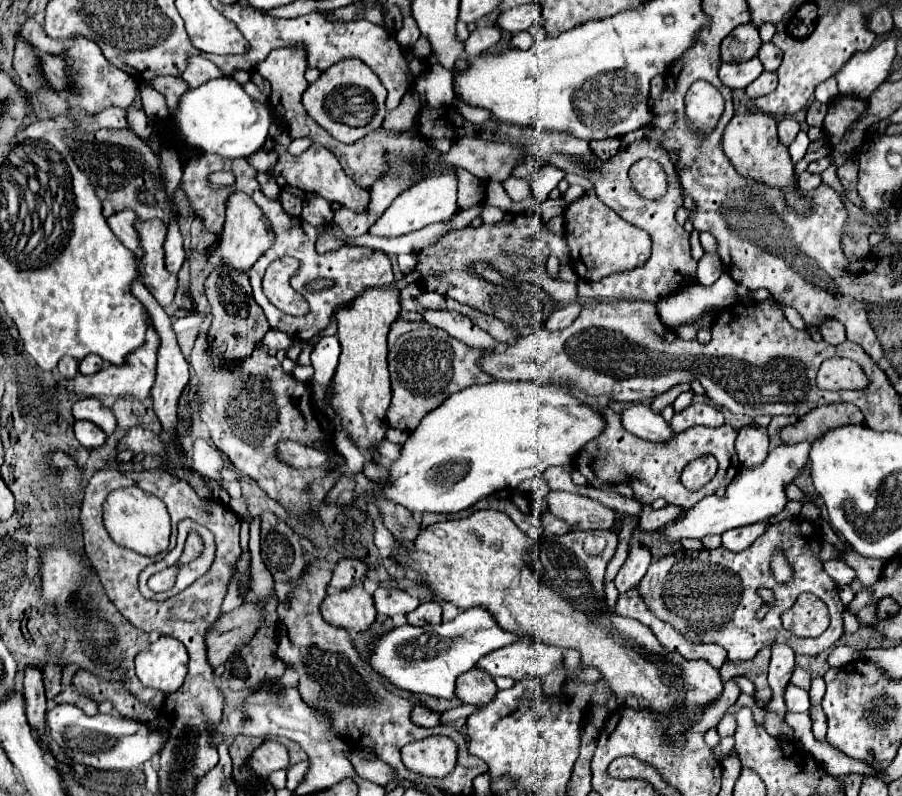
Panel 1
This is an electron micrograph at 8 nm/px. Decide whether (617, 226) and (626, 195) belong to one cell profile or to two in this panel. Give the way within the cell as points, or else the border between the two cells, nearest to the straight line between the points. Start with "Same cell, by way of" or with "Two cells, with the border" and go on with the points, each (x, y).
Two cells, with the border (652, 246), (652, 239), (649, 233), (639, 226), (631, 225), (628, 221), (625, 221), (616, 211), (605, 205), (597, 197), (593, 189)

